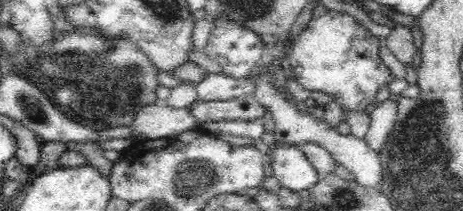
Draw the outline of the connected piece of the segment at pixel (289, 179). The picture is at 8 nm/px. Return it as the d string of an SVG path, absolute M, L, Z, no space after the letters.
M275 144L272 157L266 157L266 160L272 160L271 169L273 176L276 178L277 185L293 190L299 193L300 191L310 189L318 182L319 174L312 164L308 163L308 159L304 157L304 153L298 149L296 145L277 145Z

